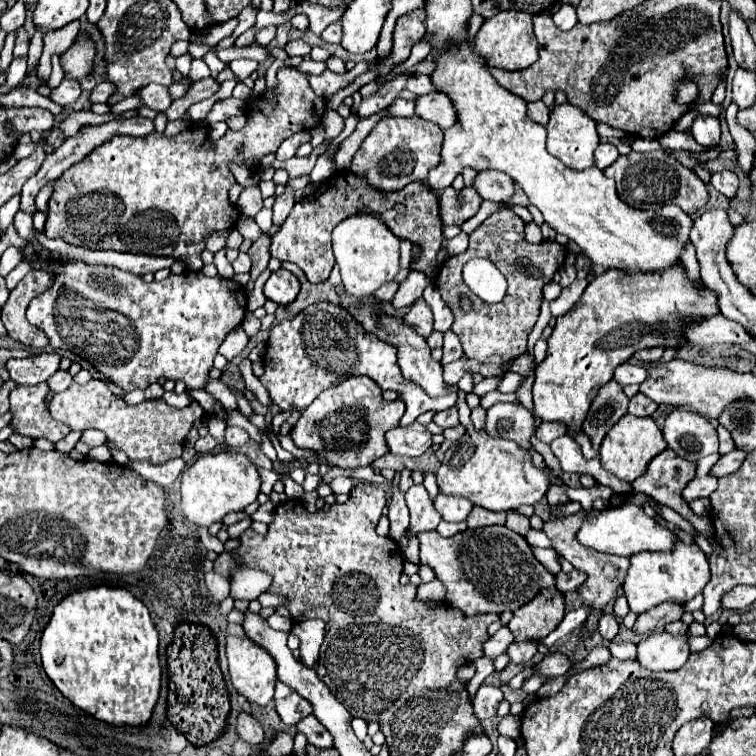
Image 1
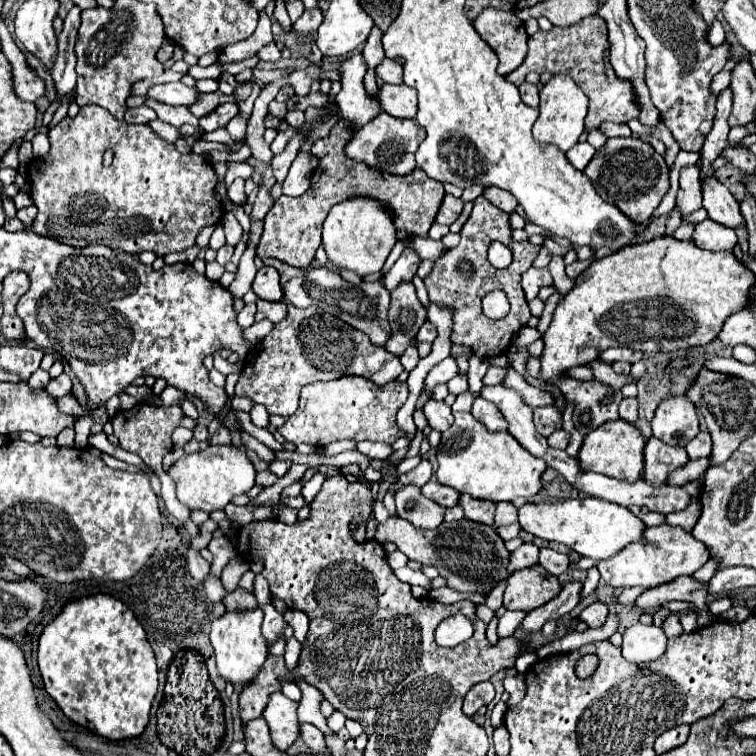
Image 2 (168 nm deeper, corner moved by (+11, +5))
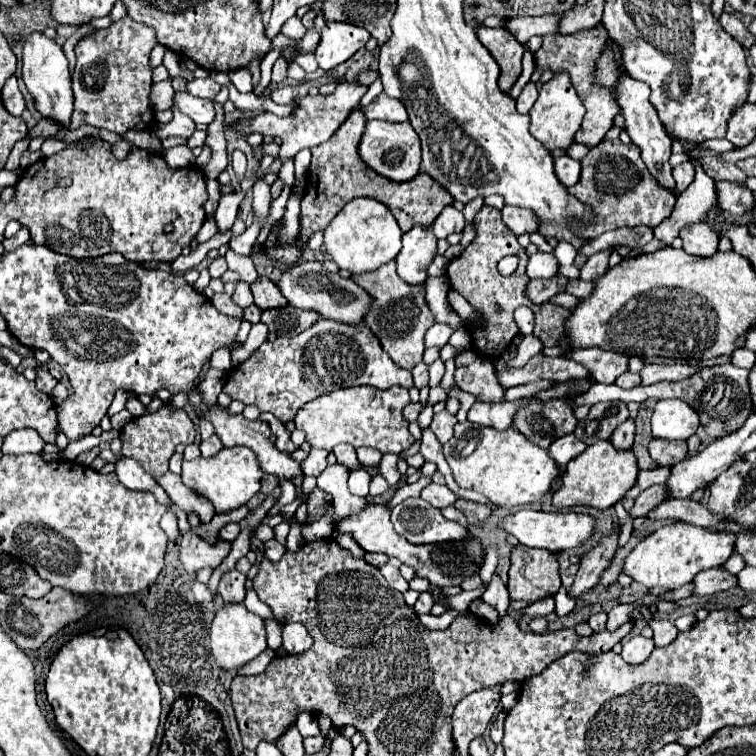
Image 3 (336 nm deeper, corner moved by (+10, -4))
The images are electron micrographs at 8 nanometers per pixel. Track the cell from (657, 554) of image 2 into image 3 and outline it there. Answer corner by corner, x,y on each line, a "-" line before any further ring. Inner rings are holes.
676,521
672,525
656,529
652,535
638,543
624,563
624,573
630,575
634,581
646,585
648,589
652,587
678,589
690,583
700,571
724,565
732,553
734,553
732,533
720,533
684,521

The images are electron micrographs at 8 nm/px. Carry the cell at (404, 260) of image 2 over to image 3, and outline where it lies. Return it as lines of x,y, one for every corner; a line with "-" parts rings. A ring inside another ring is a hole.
416,225
402,237
402,249
396,257
398,275
410,283
424,283
428,277
428,267
432,259
438,255
436,237
428,227

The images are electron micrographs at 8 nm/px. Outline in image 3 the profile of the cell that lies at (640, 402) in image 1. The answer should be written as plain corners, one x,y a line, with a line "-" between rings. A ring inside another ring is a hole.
628,419
626,423
622,423
616,431
614,431
614,435
612,435
612,445
616,447
616,449
630,449
632,447
632,443
634,443
634,419

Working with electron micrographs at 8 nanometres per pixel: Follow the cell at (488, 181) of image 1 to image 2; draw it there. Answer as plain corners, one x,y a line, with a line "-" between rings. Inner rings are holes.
485,186
483,196
485,196
491,204
495,204
497,208
501,208
501,210
503,210
503,212
507,212
507,214
511,214
511,212
517,208
517,200
515,200
515,196
513,196
511,192
501,190
501,188

